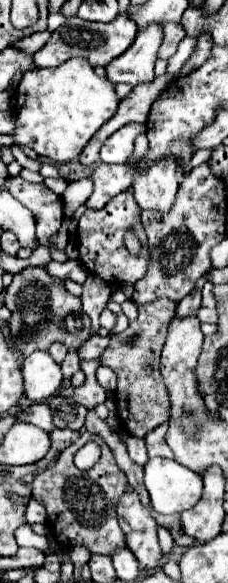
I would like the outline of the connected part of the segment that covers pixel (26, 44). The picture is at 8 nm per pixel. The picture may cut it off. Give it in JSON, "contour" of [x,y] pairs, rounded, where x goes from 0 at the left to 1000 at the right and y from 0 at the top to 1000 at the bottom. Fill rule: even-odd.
{"contour":[[[162,55],[162,58],[145,58],[145,62],[127,62],[127,65],[101,65],[83,75],[75,75],[75,82],[92,82],[101,89],[127,89],[127,93],[154,93],[162,86],[180,86],[189,79],[197,79],[197,72],[224,65],[224,58],[232,55]]]}

